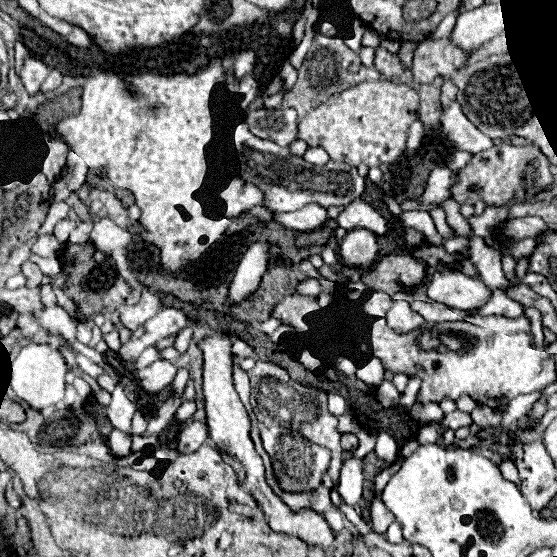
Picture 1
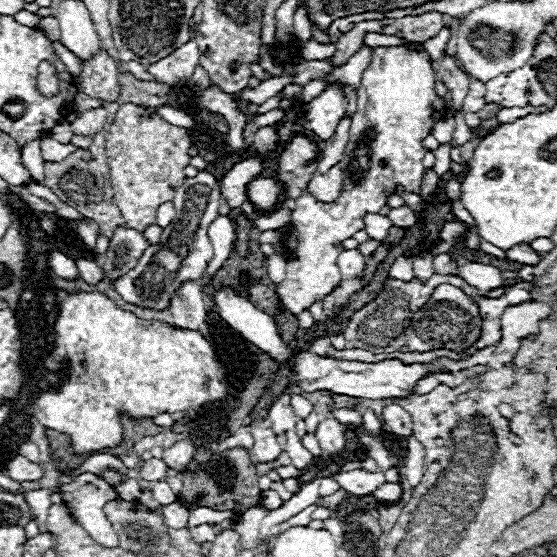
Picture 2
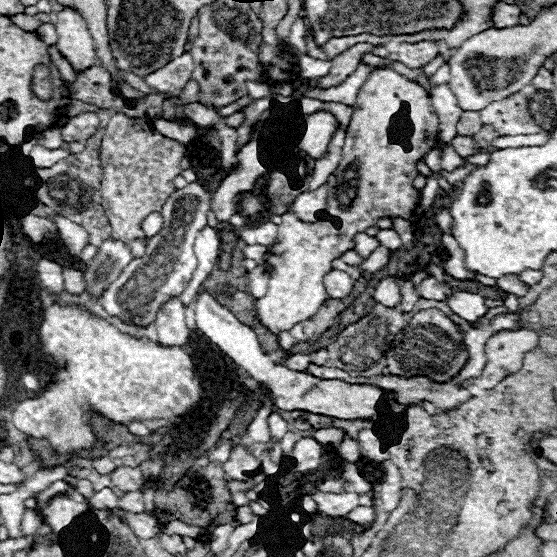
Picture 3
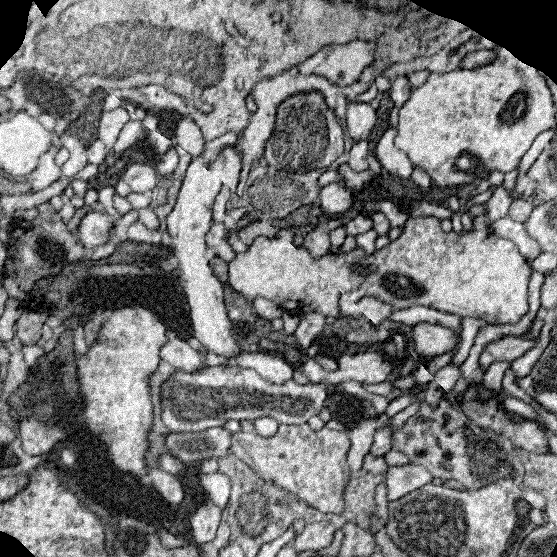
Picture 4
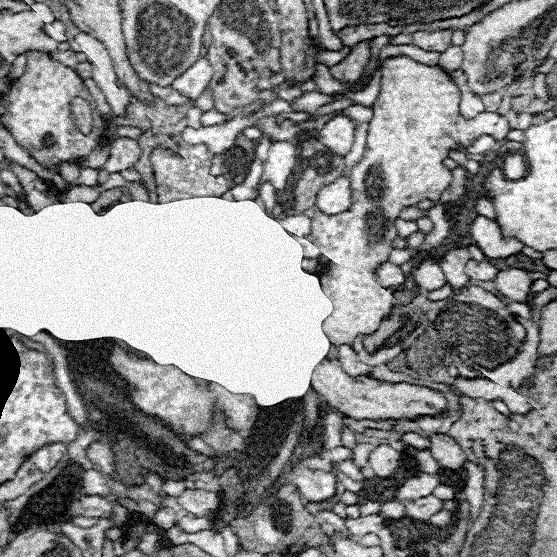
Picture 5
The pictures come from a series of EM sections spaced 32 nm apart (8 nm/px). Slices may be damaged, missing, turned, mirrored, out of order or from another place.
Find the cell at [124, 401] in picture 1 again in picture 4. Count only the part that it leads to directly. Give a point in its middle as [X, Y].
[109, 127]

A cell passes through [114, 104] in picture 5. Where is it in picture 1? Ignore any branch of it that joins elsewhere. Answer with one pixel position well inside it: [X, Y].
[473, 28]

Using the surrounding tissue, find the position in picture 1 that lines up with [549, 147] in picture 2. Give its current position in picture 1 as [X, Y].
[490, 522]

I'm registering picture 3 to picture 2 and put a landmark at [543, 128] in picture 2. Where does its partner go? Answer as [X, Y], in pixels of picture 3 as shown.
[533, 157]

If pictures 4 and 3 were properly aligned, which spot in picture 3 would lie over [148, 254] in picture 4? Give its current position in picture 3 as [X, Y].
[245, 410]

